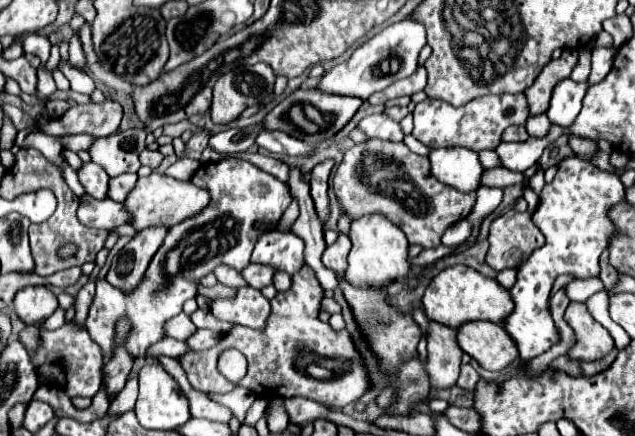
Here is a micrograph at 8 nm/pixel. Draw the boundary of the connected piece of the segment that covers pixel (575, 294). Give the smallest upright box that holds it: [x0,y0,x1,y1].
[567,277,605,303]

